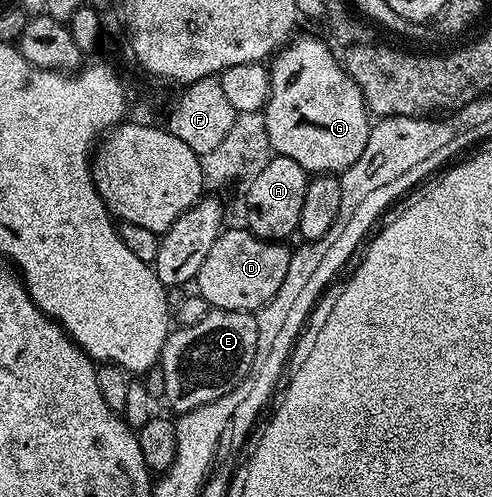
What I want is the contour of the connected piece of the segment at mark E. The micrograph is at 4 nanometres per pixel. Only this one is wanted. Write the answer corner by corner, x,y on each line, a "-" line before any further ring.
210,309
198,325
176,327
164,343
158,364
165,401
176,413
196,413
207,403
218,401
250,372
257,340
258,321
250,311

